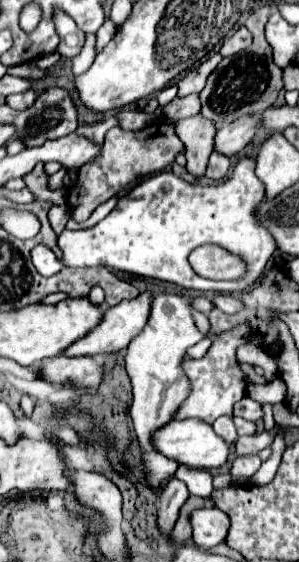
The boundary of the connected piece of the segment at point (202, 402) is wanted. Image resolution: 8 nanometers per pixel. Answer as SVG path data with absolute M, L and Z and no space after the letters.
M239 324L231 330L219 332L217 338L213 340L209 352L201 360L195 360L195 358L183 360L183 370L185 370L187 378L191 380L193 390L191 390L189 398L181 404L175 418L201 418L212 425L219 416L231 414L233 404L245 396L245 388L247 388L247 380L241 370L241 362L237 360L237 348L241 344L247 344L249 338L251 338L251 328L247 324Z

